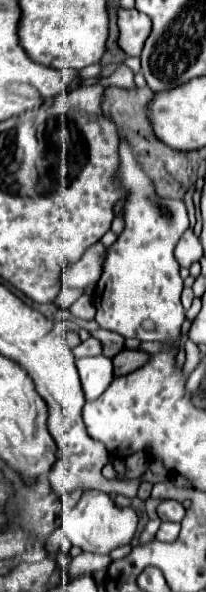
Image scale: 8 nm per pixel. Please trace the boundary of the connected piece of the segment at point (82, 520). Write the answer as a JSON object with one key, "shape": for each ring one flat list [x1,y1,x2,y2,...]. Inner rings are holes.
{"shape":[[87,490,73,508,63,512,63,530,67,532,73,546,83,548,85,552,109,554,113,548,131,542,137,530,137,514,133,508,119,508,107,492]]}

